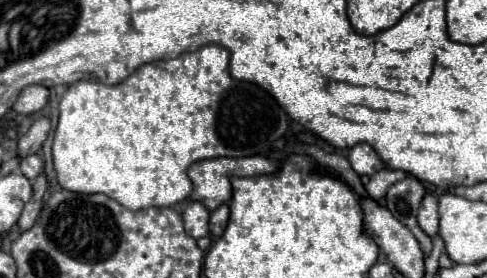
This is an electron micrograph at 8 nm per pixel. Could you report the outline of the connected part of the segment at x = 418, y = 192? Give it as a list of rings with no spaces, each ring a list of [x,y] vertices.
[[[405,177],[403,181],[397,181],[389,187],[389,191],[385,195],[385,207],[393,213],[395,219],[399,219],[403,225],[409,227],[409,231],[421,243],[423,253],[429,255],[431,237],[421,231],[421,227],[417,225],[417,219],[415,219],[423,195],[425,195],[425,187],[421,185],[421,181],[417,181],[415,177]]]

